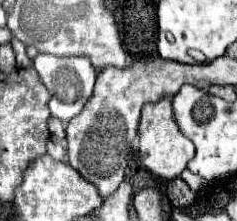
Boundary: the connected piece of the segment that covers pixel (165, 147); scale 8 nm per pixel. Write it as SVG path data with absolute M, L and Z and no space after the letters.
M160 99L156 103L146 103L142 107L142 119L138 127L138 139L140 139L140 161L142 165L158 179L172 181L176 179L188 165L188 161L194 157L194 143L184 137L178 129L178 123L174 119L172 101Z

